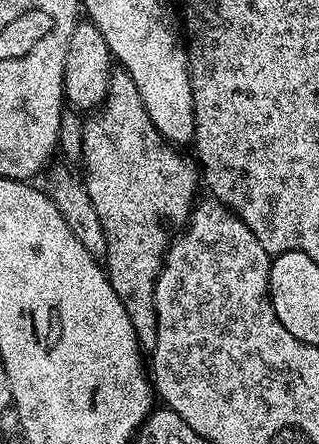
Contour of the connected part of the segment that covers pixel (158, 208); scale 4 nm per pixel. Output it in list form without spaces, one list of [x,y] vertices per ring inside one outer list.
[[[120,68],[114,69],[109,76],[109,91],[104,102],[84,119],[84,123],[83,156],[81,157],[83,167],[85,166],[83,185],[90,196],[91,204],[95,206],[95,211],[98,212],[98,218],[106,236],[106,252],[103,257],[103,266],[108,273],[111,288],[115,288],[115,296],[119,296],[119,300],[123,301],[127,314],[131,318],[137,342],[140,343],[144,351],[151,352],[155,346],[155,341],[158,339],[158,320],[155,316],[154,304],[155,284],[157,283],[161,266],[165,262],[165,252],[169,249],[171,239],[174,237],[175,232],[180,231],[188,223],[193,213],[193,207],[198,201],[197,182],[199,186],[199,166],[190,155],[189,159],[187,155],[181,154],[185,152],[174,146],[172,142],[167,142],[165,137],[155,128],[155,124],[151,124],[151,116],[147,116],[147,108],[139,96],[139,88],[135,88],[135,80],[131,80],[129,73]]]

